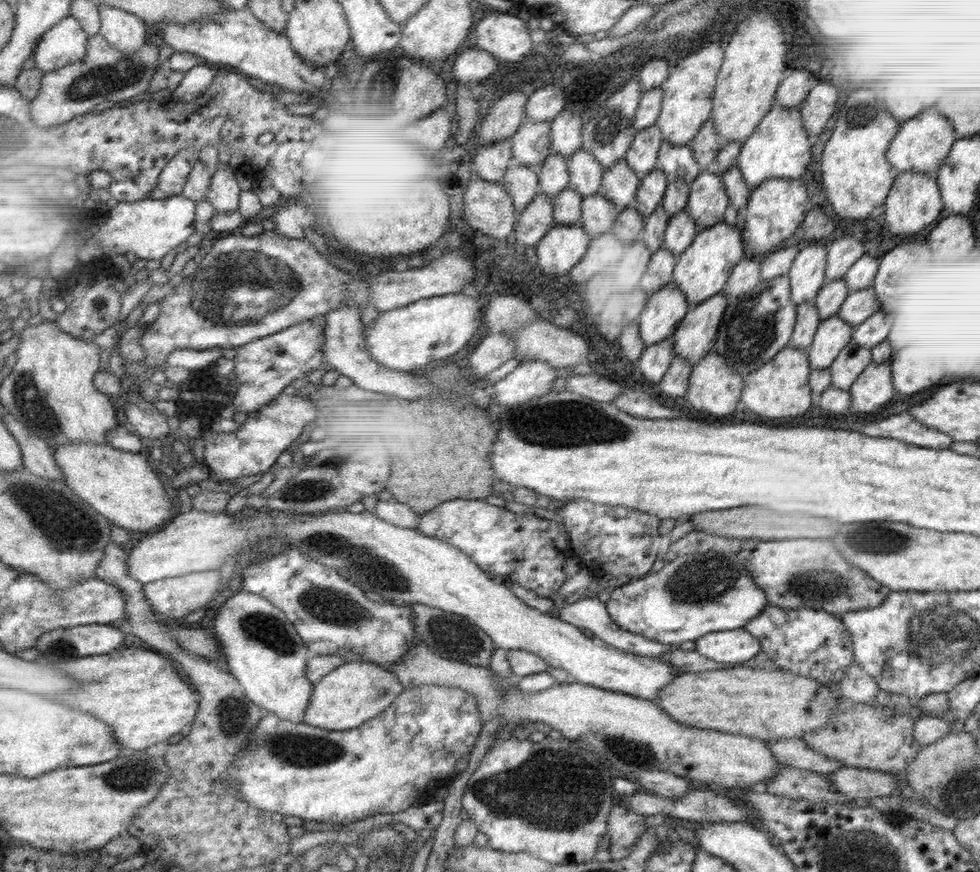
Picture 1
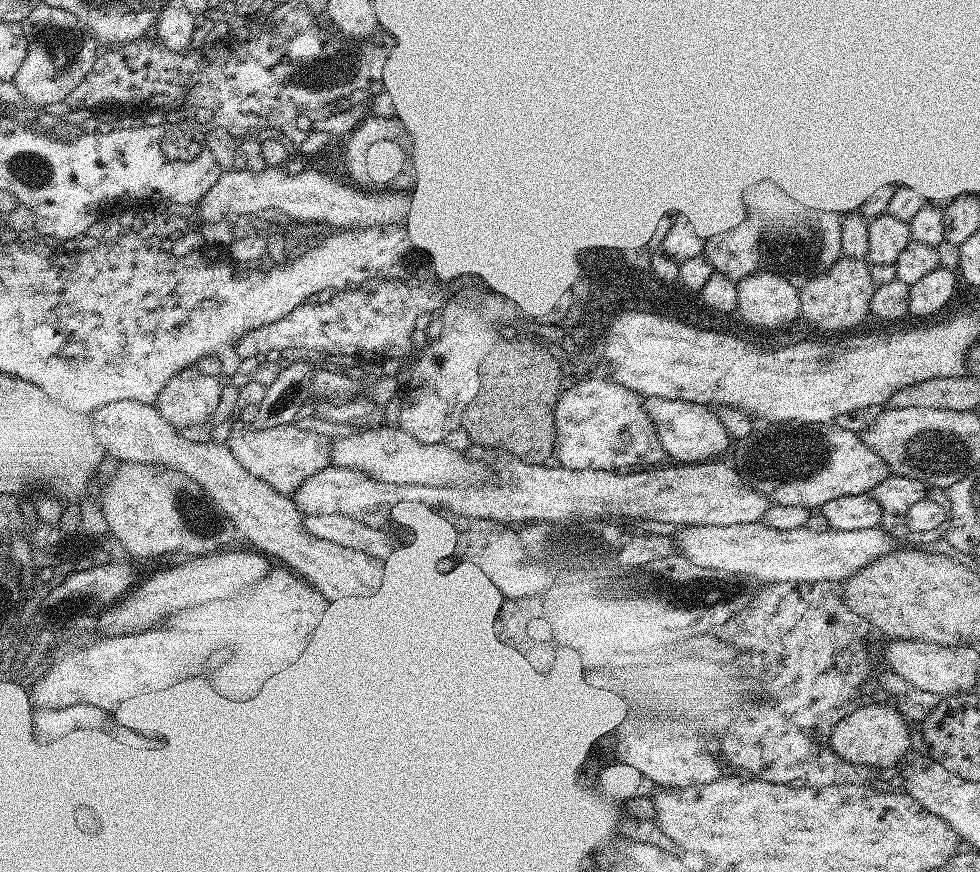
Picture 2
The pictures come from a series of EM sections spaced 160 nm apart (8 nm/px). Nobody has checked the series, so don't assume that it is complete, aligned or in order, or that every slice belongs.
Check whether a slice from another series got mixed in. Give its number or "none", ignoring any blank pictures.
none

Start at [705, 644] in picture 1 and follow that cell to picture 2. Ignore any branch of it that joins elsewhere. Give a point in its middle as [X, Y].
[854, 513]

